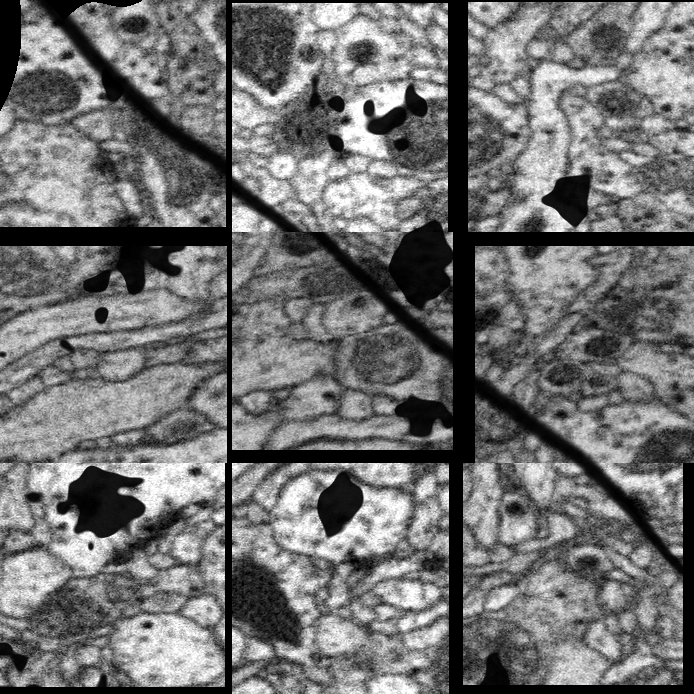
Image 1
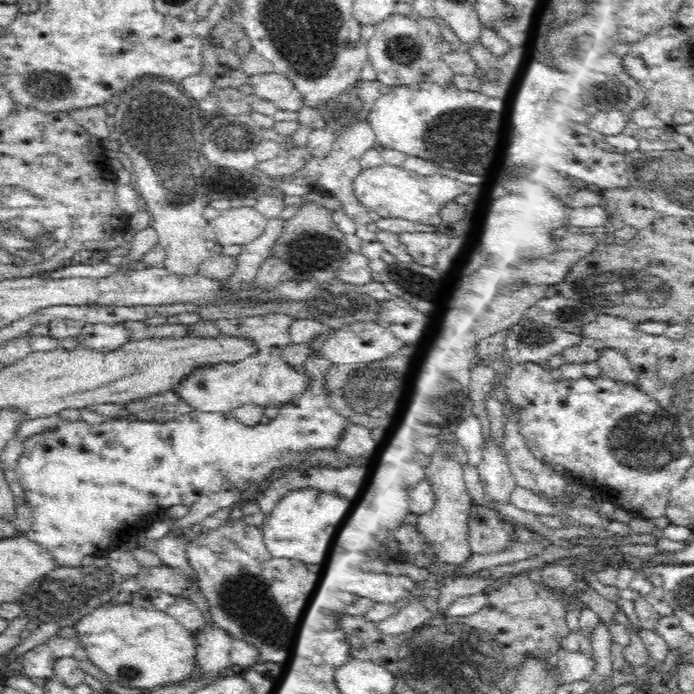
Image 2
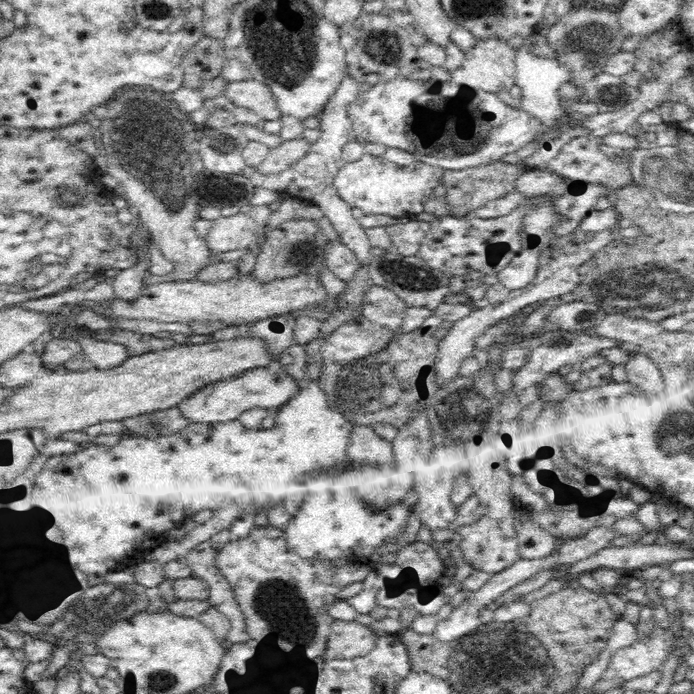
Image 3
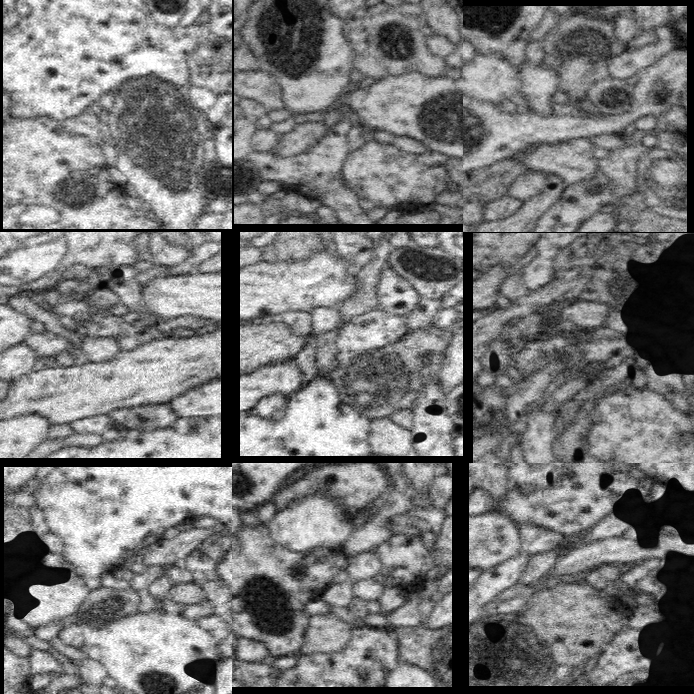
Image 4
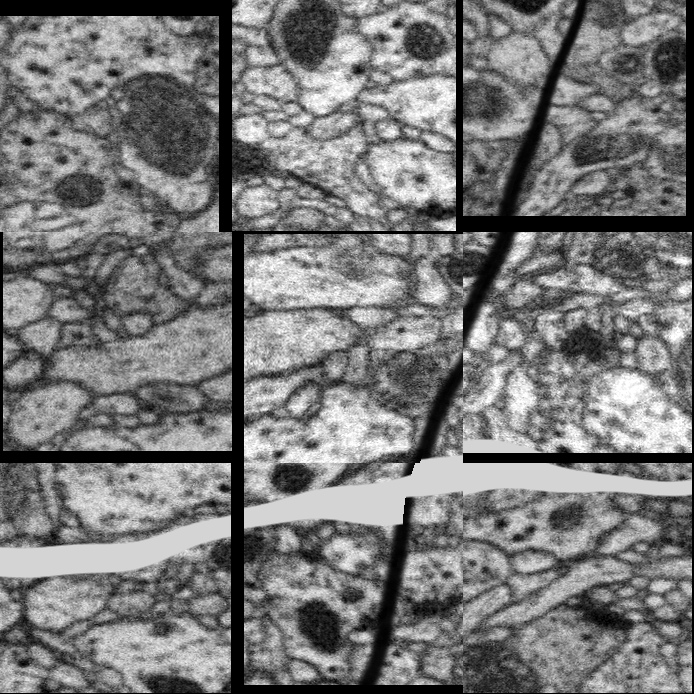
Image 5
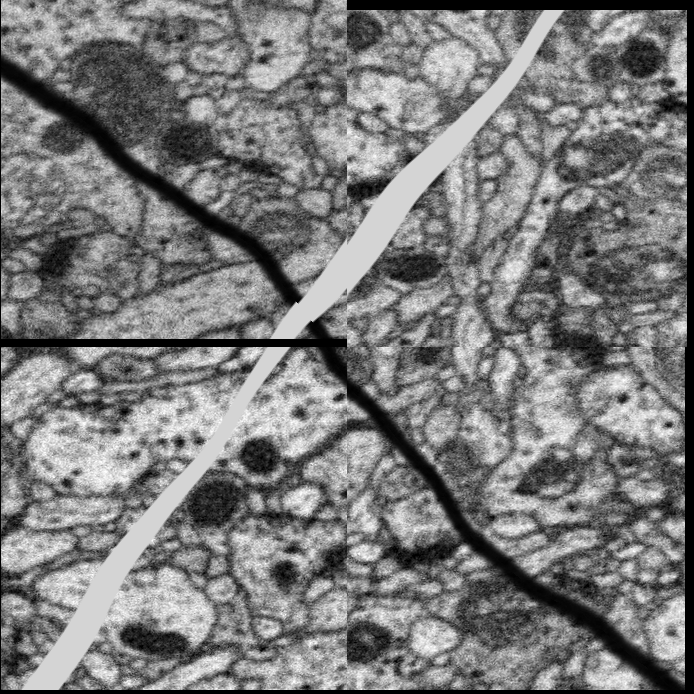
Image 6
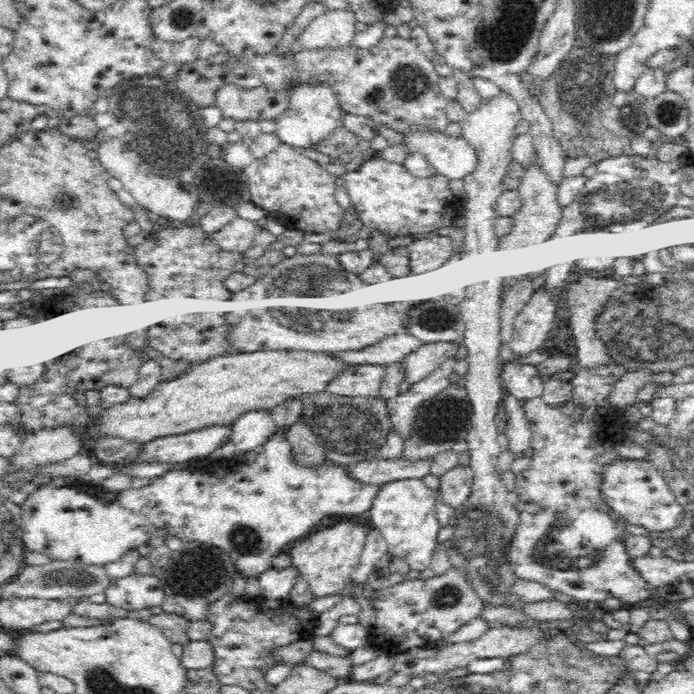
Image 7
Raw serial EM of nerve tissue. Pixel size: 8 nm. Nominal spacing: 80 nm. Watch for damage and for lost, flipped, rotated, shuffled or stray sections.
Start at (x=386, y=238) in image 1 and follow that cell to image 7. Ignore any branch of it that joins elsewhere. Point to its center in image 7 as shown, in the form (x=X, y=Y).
(x=427, y=256)

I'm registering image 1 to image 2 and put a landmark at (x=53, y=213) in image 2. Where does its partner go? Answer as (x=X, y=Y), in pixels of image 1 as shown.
(x=61, y=219)

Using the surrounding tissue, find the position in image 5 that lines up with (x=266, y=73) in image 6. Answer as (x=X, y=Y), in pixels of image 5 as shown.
(x=320, y=100)

